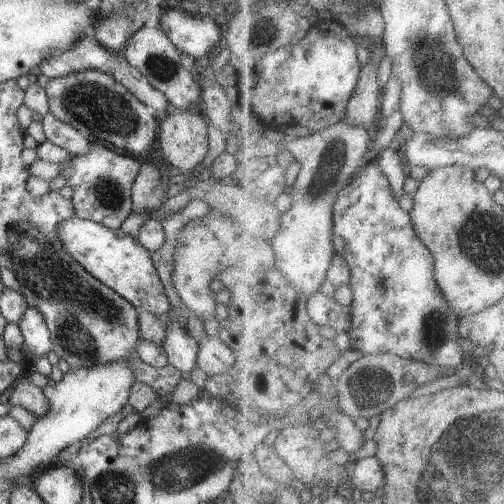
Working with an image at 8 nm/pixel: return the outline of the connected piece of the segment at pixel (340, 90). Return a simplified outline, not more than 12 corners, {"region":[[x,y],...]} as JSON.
{"region":[[336,17],[224,66],[236,105],[275,135],[341,123],[363,71]]}

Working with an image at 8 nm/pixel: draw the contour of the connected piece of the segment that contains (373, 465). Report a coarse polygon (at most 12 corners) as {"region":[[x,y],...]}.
{"region":[[377,456],[353,464],[351,478],[364,492],[386,488]]}

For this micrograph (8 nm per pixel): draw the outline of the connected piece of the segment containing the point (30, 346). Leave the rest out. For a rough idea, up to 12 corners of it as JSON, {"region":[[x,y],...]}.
{"region":[[28,307],[17,322],[30,363],[52,350],[46,321]]}

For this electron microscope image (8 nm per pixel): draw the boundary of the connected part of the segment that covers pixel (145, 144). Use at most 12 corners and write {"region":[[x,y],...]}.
{"region":[[107,72],[54,77],[49,112],[146,158],[159,121]]}

